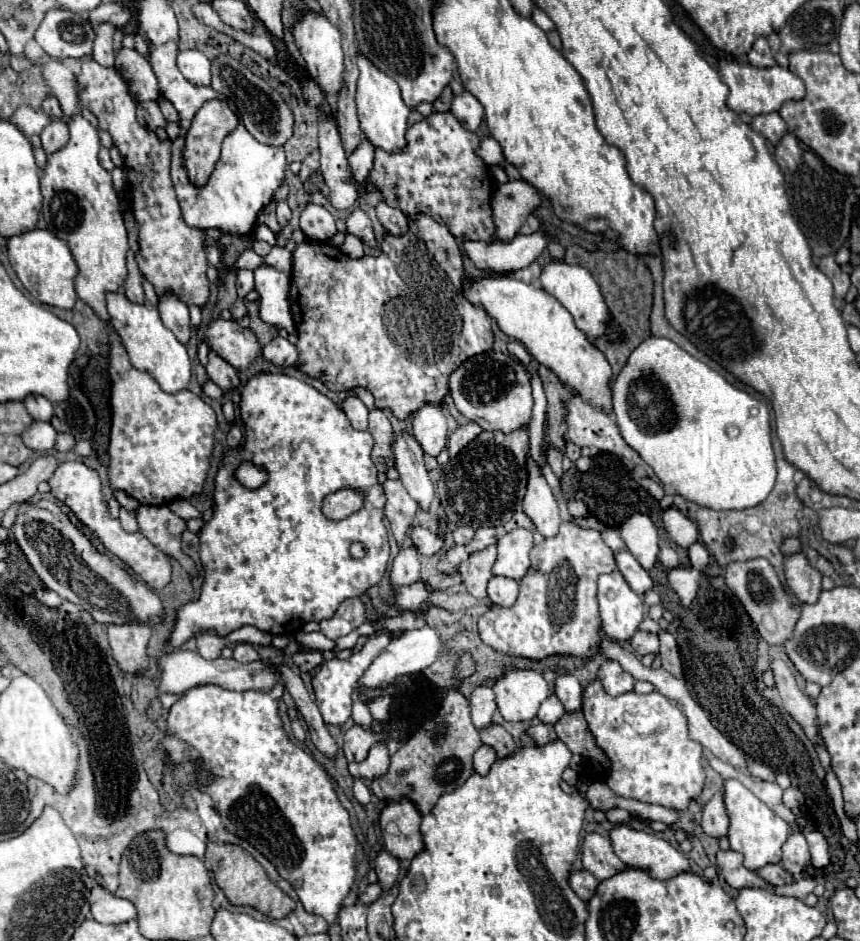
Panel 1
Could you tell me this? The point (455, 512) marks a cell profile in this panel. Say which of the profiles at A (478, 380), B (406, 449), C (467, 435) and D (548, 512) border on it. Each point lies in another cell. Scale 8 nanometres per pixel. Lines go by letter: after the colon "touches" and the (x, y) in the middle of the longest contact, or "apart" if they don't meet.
A: touches (502, 431)
B: touches (434, 491)
C: touches (466, 445)
D: touches (526, 480)

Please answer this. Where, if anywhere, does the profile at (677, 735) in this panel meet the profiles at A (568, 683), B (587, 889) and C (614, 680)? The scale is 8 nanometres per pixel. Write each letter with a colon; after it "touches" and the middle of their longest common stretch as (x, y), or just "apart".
A: touches (581, 699)
B: apart
C: touches (610, 694)

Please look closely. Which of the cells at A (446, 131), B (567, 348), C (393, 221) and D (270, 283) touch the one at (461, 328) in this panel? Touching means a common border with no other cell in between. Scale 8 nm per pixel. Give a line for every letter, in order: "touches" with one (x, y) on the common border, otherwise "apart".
A: touches (437, 221)
B: touches (473, 303)
C: touches (403, 231)
D: touches (289, 303)

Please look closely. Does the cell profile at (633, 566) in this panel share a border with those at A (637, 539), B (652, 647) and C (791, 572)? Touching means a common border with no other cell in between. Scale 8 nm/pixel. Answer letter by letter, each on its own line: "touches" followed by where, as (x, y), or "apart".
A: touches (638, 561)
B: apart
C: apart

